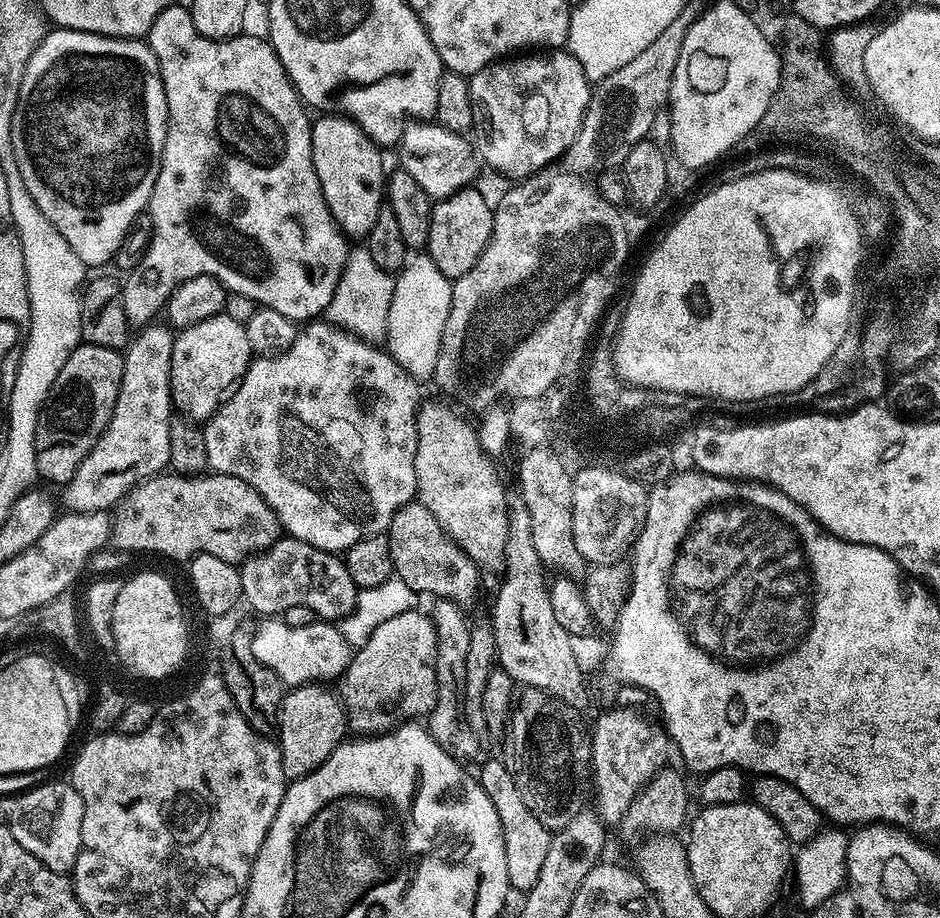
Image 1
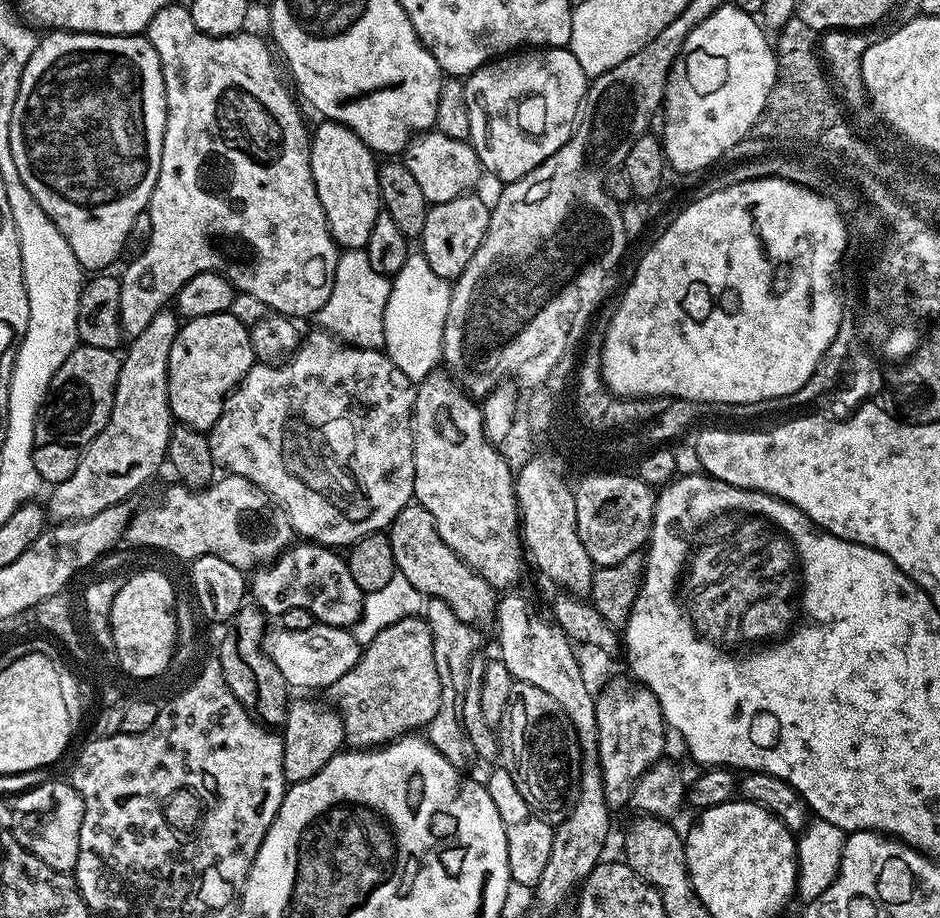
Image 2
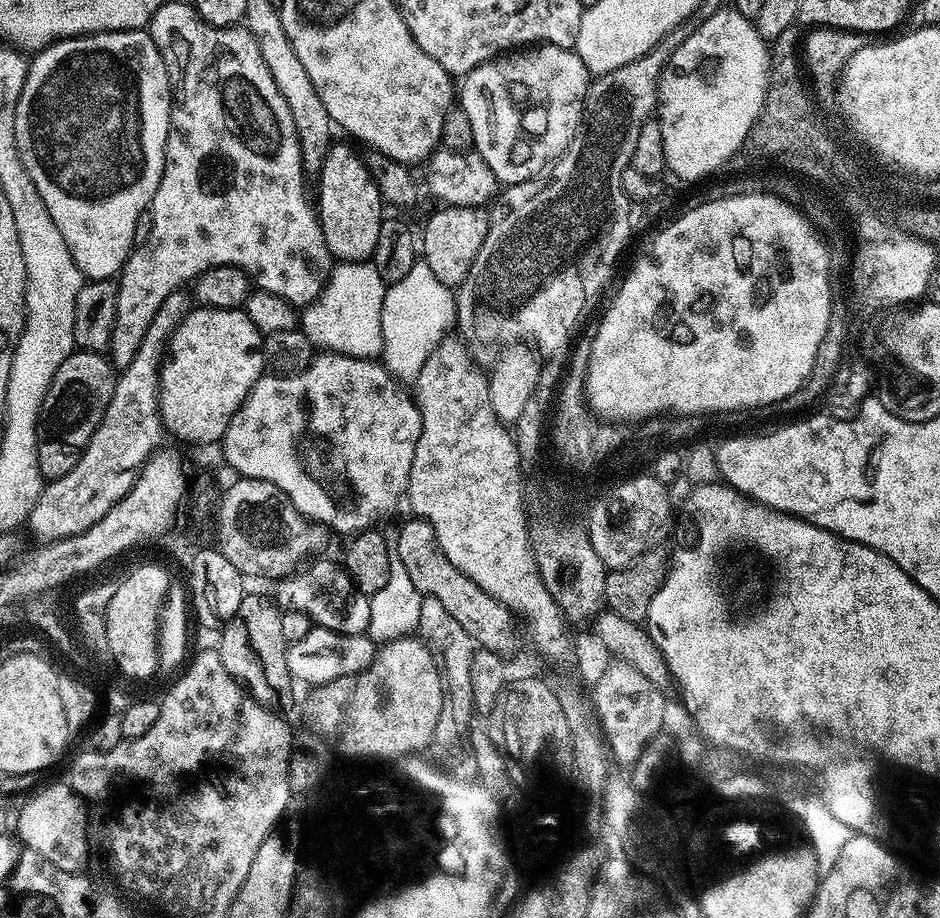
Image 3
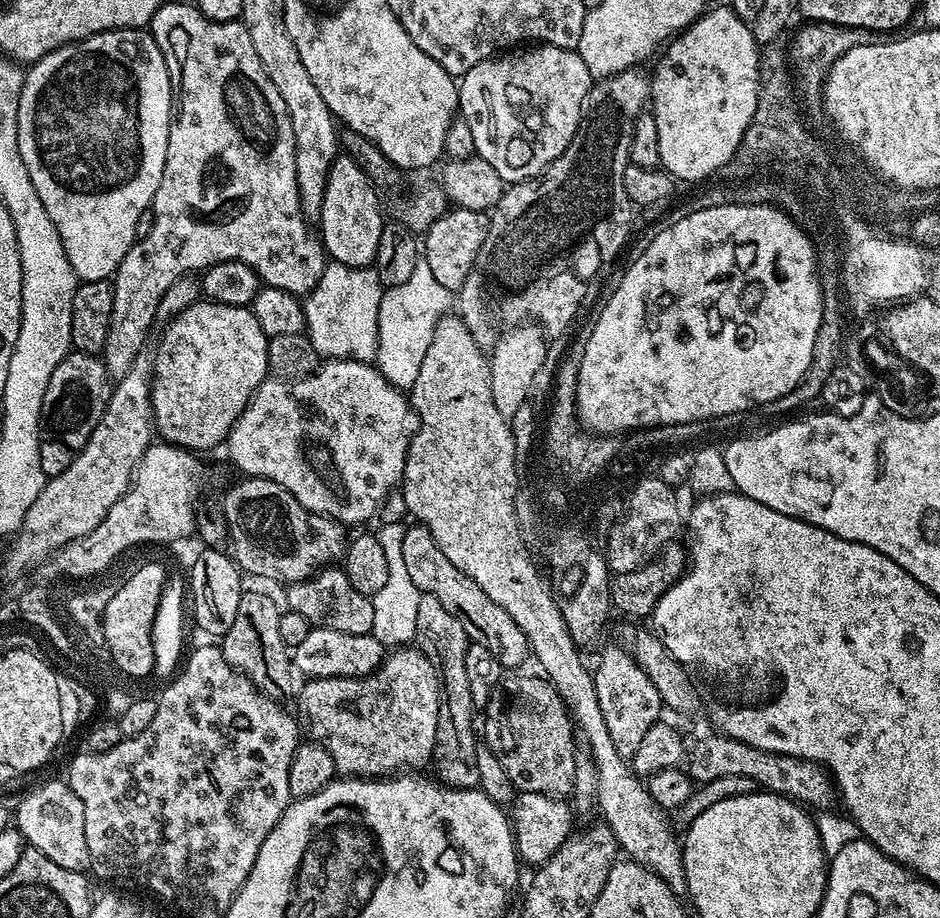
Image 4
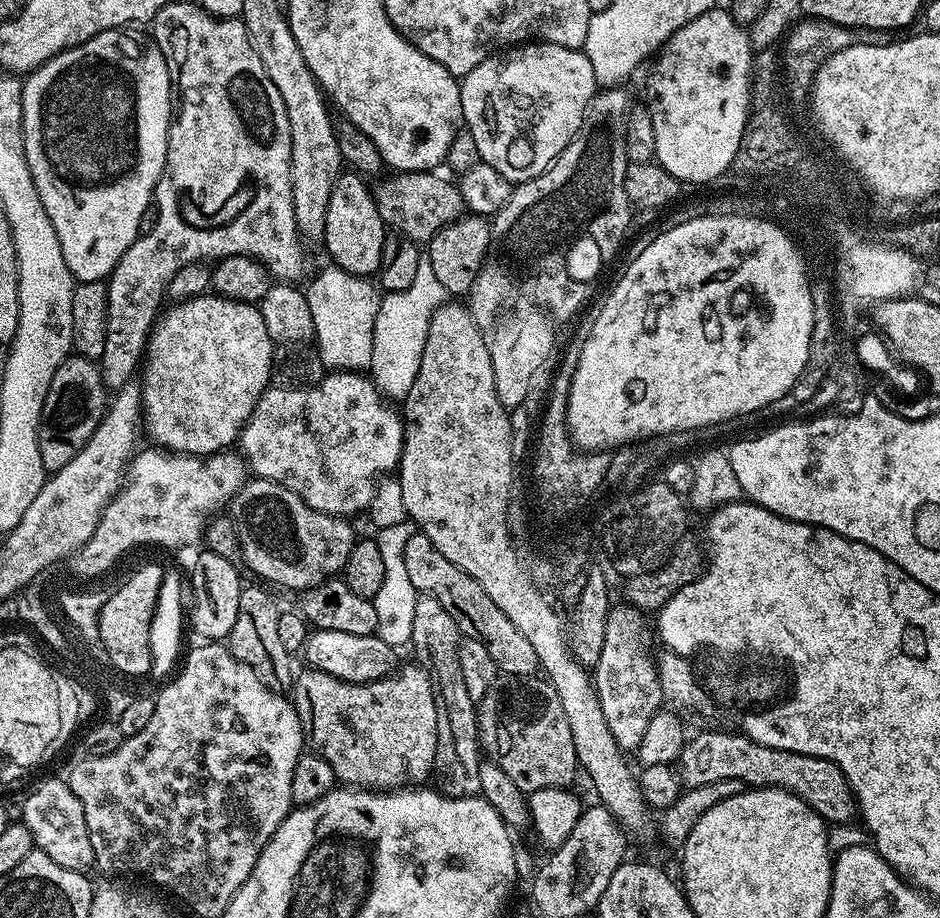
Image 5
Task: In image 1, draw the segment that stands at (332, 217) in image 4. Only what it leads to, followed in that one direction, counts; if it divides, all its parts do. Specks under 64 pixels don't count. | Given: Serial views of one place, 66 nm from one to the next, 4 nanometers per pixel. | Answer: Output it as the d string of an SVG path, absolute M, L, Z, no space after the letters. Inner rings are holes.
M320 114L312 120L312 161L318 174L318 182L322 186L322 194L326 198L326 206L330 206L330 214L344 235L349 238L367 237L370 226L378 218L378 210L386 200L386 171L384 172L384 156L381 145L375 144L365 132L356 125L355 120L344 114Z

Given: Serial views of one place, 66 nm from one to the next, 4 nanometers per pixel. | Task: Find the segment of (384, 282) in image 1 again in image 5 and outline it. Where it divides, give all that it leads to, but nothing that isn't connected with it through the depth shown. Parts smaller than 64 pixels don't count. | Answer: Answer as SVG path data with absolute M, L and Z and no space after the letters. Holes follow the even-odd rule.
M336 265L327 267L304 292L314 318L316 354L329 371L367 371L373 360L374 318L380 312L379 289L367 277L354 276Z

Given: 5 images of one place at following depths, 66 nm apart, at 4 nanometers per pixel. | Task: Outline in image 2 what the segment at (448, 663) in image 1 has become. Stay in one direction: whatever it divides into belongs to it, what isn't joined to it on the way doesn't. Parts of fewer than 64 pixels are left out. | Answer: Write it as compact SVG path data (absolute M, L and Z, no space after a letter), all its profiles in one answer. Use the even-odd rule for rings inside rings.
M435 598L429 599L423 605L423 619L428 621L428 629L432 632L434 642L434 662L438 666L438 682L440 683L440 705L438 714L428 723L426 739L432 743L434 750L450 762L450 766L468 770L472 763L477 763L478 757L474 750L474 742L470 742L470 734L464 729L462 718L462 698L466 698L466 682L470 674L470 661L477 655L477 633L469 624L462 622L446 602Z

